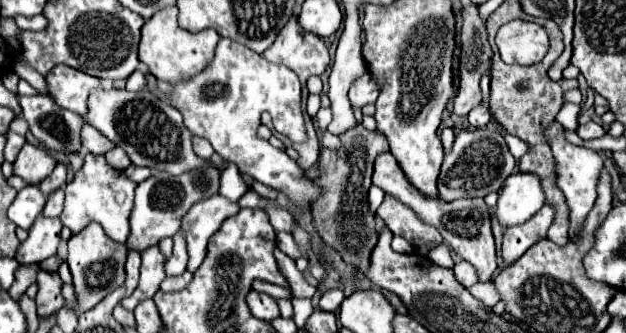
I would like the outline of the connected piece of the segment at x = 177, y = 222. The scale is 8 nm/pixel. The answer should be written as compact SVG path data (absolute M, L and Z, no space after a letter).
M203 167L177 177L169 173L155 173L139 183L135 189L135 209L131 213L131 235L127 239L127 247L143 251L147 245L155 245L163 237L173 237L173 233L181 227L183 213L187 213L197 201L219 193L219 177L221 173L217 167Z

